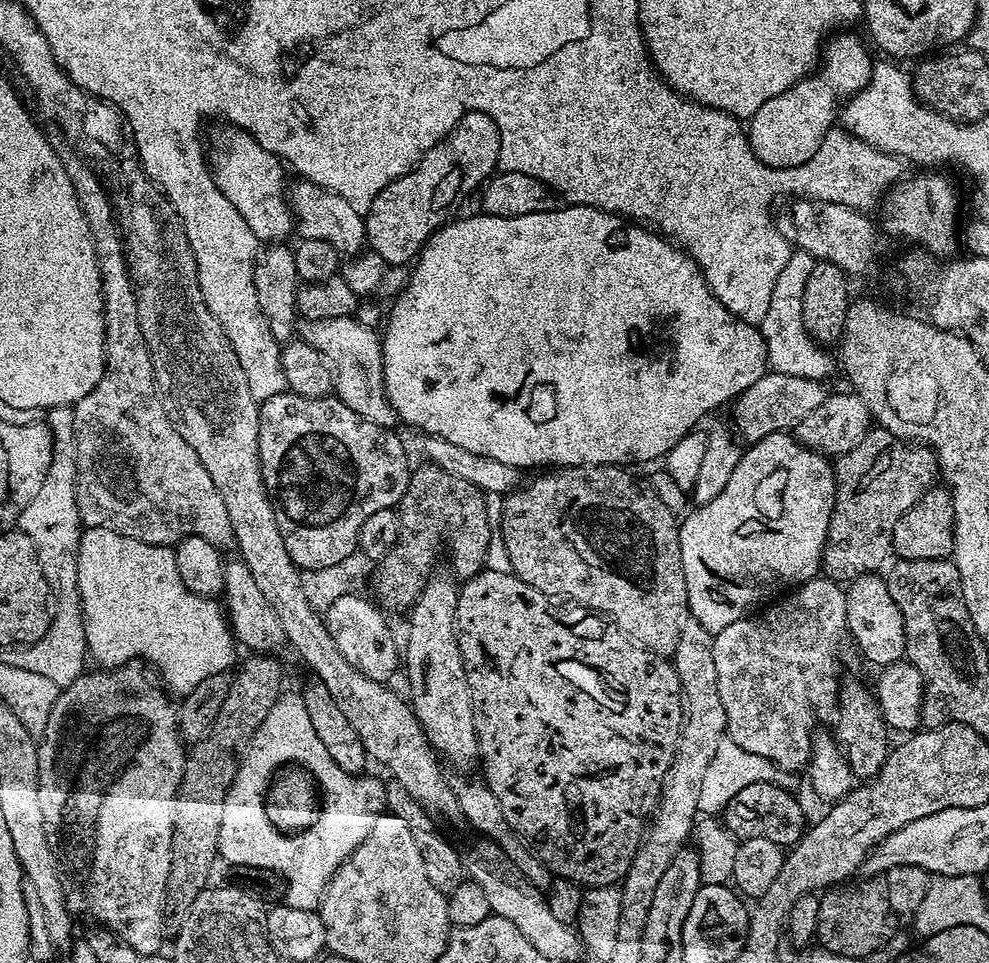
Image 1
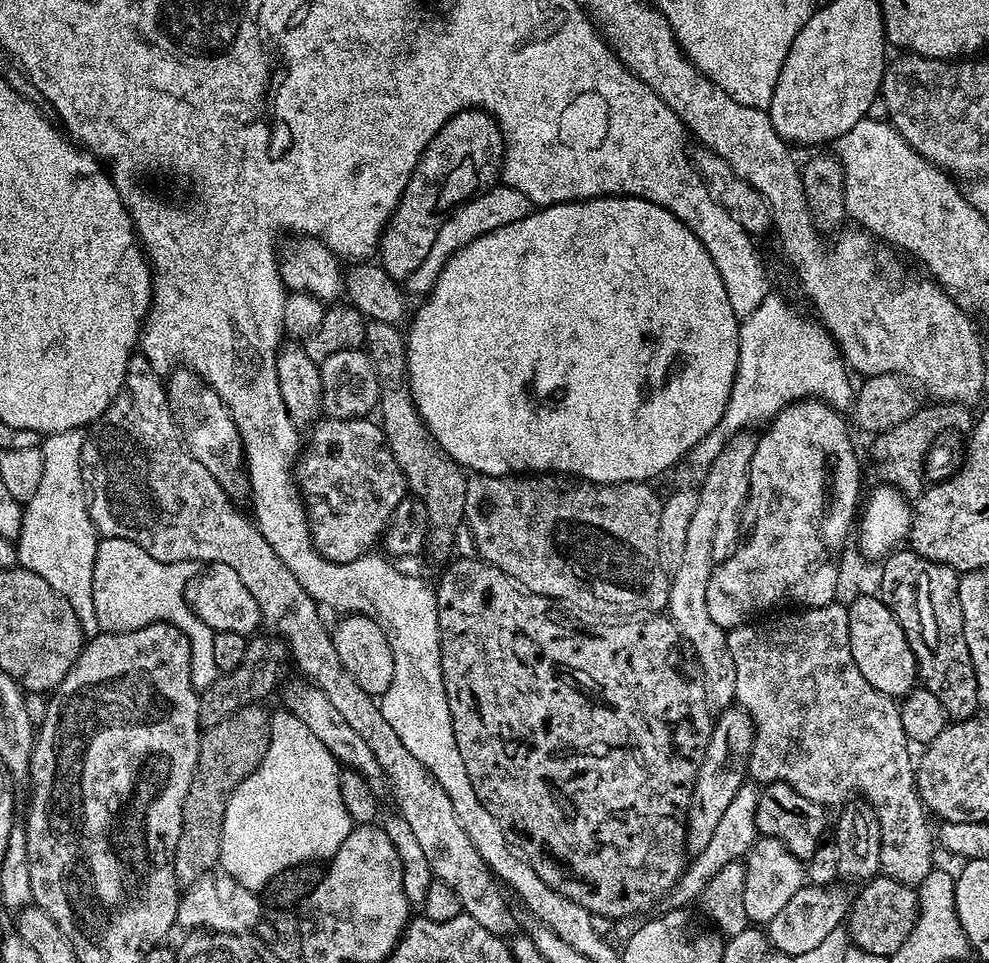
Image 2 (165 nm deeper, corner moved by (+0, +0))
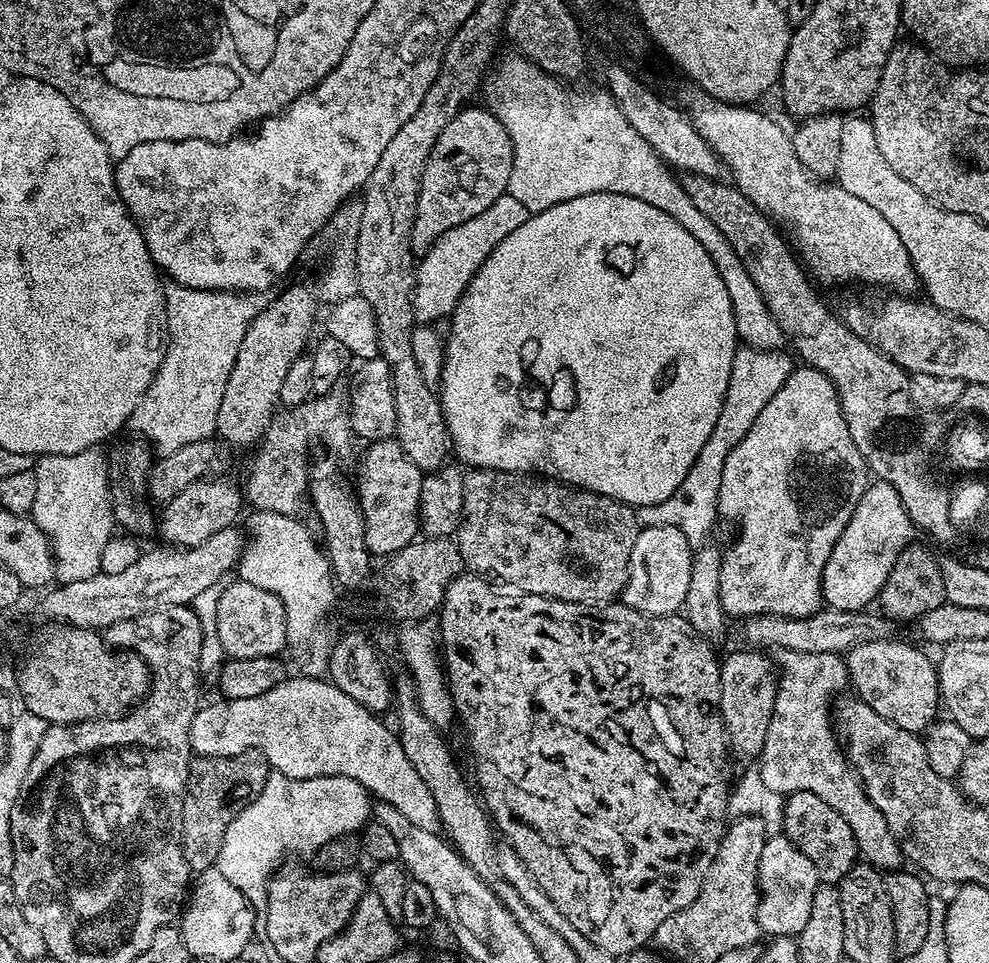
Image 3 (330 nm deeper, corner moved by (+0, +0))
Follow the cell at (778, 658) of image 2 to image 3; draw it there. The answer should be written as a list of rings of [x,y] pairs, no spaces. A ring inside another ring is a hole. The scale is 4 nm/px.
[[[783,649],[779,656],[774,714],[758,761],[762,780],[781,794],[798,790],[818,794],[826,806],[834,806],[834,810],[846,818],[850,830],[854,830],[859,855],[867,863],[881,870],[899,869],[900,841],[890,830],[886,818],[882,818],[882,810],[864,793],[864,785],[848,763],[834,731],[834,698],[850,684],[845,657],[839,652],[810,654],[788,649]]]

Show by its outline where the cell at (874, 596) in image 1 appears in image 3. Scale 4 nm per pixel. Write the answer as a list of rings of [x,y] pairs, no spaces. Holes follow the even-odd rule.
[[[881,638],[867,640],[849,648],[846,653],[848,679],[856,687],[855,695],[874,710],[882,714],[894,726],[907,732],[923,733],[941,711],[940,674],[937,665],[920,648],[904,640]]]

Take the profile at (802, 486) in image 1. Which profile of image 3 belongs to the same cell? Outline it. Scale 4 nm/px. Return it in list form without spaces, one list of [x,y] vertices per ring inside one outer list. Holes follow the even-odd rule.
[[[807,366],[793,367],[792,373],[782,382],[782,390],[762,406],[762,414],[754,418],[754,426],[730,450],[730,458],[726,458],[726,467],[722,470],[722,486],[720,487],[720,503],[728,506],[735,496],[740,496],[744,503],[744,509],[740,512],[740,537],[736,540],[736,545],[729,552],[725,551],[722,556],[722,574],[720,575],[720,601],[724,607],[725,613],[729,617],[740,616],[747,618],[749,616],[785,616],[786,618],[807,618],[821,611],[825,603],[823,594],[823,570],[826,567],[827,559],[830,558],[831,551],[834,550],[835,543],[839,536],[846,530],[847,523],[850,522],[851,515],[854,514],[855,507],[858,506],[859,499],[863,492],[870,485],[870,473],[866,458],[854,446],[854,438],[850,438],[850,430],[846,426],[846,418],[842,414],[842,406],[830,378],[822,374],[816,368]]]

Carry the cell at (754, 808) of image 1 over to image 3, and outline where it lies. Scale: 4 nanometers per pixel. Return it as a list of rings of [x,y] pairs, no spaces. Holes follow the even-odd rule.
[[[810,790],[787,793],[783,801],[782,834],[814,862],[814,870],[825,884],[839,885],[841,878],[858,862],[854,830],[850,830],[846,818],[842,818],[834,806],[826,806],[826,802],[822,802],[818,794],[810,794]]]

